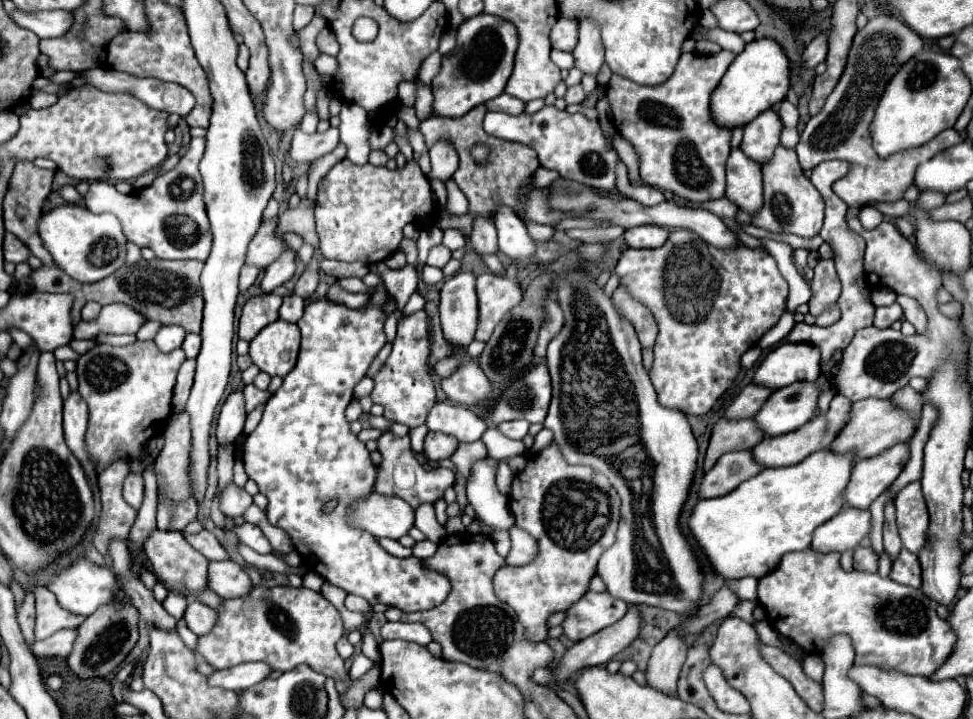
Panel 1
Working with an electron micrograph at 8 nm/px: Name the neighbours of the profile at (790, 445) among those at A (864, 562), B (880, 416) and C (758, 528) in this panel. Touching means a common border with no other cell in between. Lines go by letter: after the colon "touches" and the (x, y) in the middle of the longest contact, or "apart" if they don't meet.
A: apart
B: touches (842, 426)
C: touches (798, 462)

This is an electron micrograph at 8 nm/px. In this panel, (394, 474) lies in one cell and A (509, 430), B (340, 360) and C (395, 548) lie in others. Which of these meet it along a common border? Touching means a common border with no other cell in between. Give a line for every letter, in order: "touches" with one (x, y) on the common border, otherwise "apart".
A: apart
B: touches (375, 478)
C: apart

